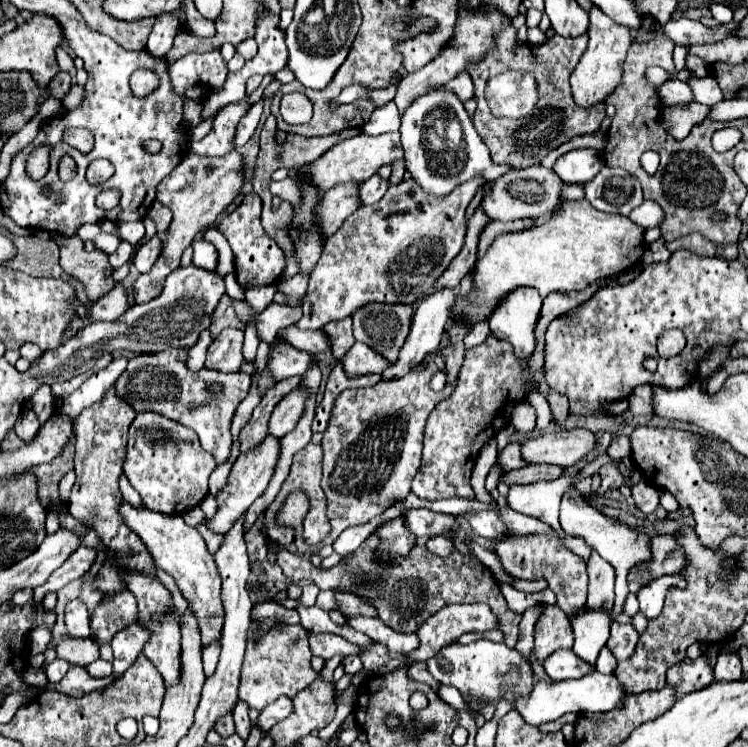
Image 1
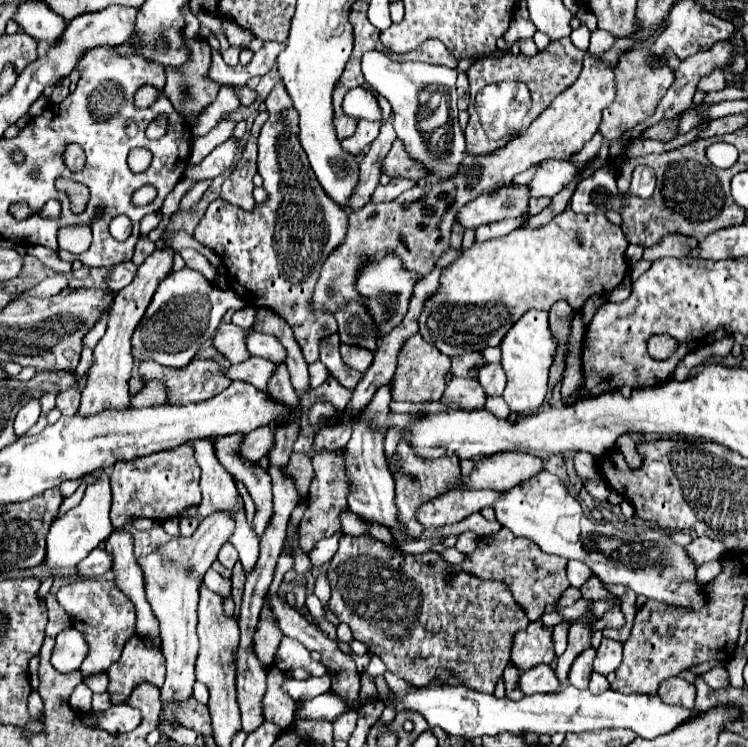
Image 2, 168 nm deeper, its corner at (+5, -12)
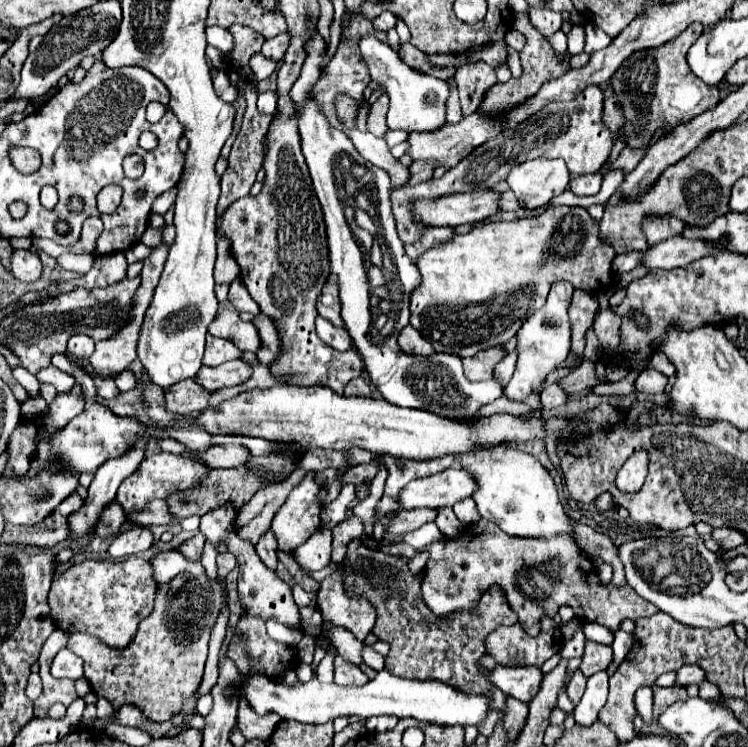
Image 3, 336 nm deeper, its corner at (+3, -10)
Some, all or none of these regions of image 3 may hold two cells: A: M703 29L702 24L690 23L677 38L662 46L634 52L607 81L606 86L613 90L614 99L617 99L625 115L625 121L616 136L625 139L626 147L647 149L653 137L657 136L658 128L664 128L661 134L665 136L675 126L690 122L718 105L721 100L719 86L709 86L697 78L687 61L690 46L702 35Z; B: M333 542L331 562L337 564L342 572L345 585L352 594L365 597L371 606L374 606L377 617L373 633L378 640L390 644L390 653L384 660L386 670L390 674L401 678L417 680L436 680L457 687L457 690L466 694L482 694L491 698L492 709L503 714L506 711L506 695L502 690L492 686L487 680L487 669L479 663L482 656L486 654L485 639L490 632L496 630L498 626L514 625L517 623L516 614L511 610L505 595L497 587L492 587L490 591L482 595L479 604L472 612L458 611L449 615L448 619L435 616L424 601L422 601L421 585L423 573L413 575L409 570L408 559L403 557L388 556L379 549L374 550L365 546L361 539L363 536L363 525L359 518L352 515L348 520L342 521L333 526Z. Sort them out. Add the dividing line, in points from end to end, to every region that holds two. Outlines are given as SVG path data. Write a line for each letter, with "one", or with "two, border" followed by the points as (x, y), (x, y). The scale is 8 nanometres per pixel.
A: one
B: two, border (360, 539), (355, 537), (347, 545), (344, 560), (340, 566)

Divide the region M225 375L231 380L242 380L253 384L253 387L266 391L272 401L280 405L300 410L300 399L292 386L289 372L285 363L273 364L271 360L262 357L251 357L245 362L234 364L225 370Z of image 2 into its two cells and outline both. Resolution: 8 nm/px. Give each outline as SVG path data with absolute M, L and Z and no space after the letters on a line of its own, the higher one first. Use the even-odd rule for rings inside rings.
M251 357L245 362L234 364L225 370L225 375L231 380L242 380L245 383L253 384L253 387L260 390L267 390L272 375L276 373L277 364L262 357Z
M285 363L277 365L276 373L272 375L268 383L268 389L265 390L272 401L280 405L293 407L295 404L296 411L300 410L300 399L294 387L292 386L289 372Z

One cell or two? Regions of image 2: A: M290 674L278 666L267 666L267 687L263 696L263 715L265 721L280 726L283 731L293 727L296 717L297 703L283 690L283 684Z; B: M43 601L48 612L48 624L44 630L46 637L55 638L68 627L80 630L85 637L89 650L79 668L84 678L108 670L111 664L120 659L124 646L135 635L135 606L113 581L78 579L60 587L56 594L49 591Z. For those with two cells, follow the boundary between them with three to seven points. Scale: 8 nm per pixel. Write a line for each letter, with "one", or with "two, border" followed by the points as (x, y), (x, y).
A: one
B: two, border (56, 594), (54, 596), (55, 599), (71, 619), (71, 626)

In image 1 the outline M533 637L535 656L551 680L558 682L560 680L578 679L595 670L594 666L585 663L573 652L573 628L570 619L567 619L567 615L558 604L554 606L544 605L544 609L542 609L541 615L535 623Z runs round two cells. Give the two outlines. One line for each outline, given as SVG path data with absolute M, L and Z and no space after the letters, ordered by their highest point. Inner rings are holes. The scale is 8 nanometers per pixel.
M558 604L544 605L535 623L533 637L534 653L539 661L545 660L556 650L572 649L574 643L574 632L570 619L567 619L567 615Z
M560 649L553 652L545 660L540 661L545 674L551 680L558 682L560 680L578 679L591 671L594 671L594 666L582 661L573 649Z

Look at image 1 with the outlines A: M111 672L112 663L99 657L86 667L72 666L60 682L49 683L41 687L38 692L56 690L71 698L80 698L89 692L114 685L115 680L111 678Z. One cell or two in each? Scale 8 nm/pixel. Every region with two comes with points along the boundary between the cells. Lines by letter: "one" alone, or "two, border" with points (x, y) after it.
A: two, border (86, 667), (84, 669), (92, 677), (110, 675)

